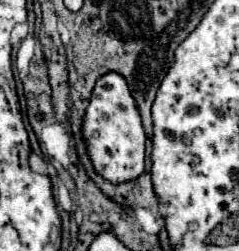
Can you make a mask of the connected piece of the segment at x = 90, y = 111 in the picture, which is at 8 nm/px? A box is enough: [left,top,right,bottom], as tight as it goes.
[81,73,145,185]

